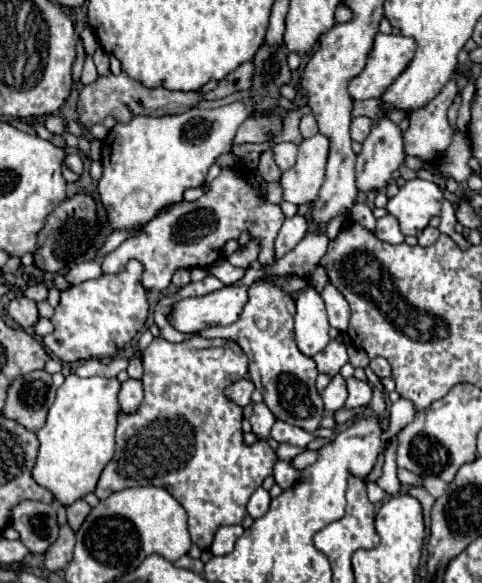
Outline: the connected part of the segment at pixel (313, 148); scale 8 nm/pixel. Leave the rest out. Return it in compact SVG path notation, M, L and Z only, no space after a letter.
M314 135L304 139L298 149L296 165L282 173L282 199L294 205L312 203L318 197L318 189L324 181L328 157L328 139L324 135Z

